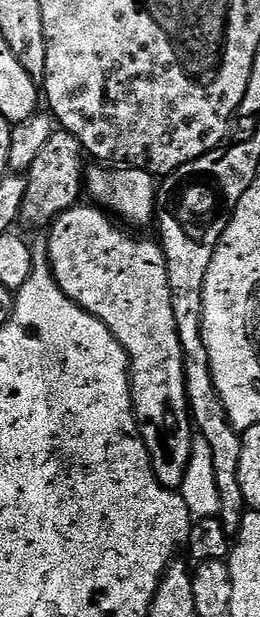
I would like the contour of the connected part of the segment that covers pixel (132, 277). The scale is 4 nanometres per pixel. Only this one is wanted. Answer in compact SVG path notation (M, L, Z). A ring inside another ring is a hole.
M80 203L75 208L65 211L50 226L51 241L46 242L47 256L51 259L51 270L61 291L65 291L67 298L80 305L86 313L101 319L101 323L109 327L117 343L127 353L131 375L133 421L148 449L153 475L156 476L157 483L164 488L179 491L185 469L189 465L193 426L191 413L187 410L183 348L177 335L173 299L169 295L166 260L163 258L163 249L158 240L146 241L145 238L134 237L126 231L131 232L112 220L102 208L91 203Z

